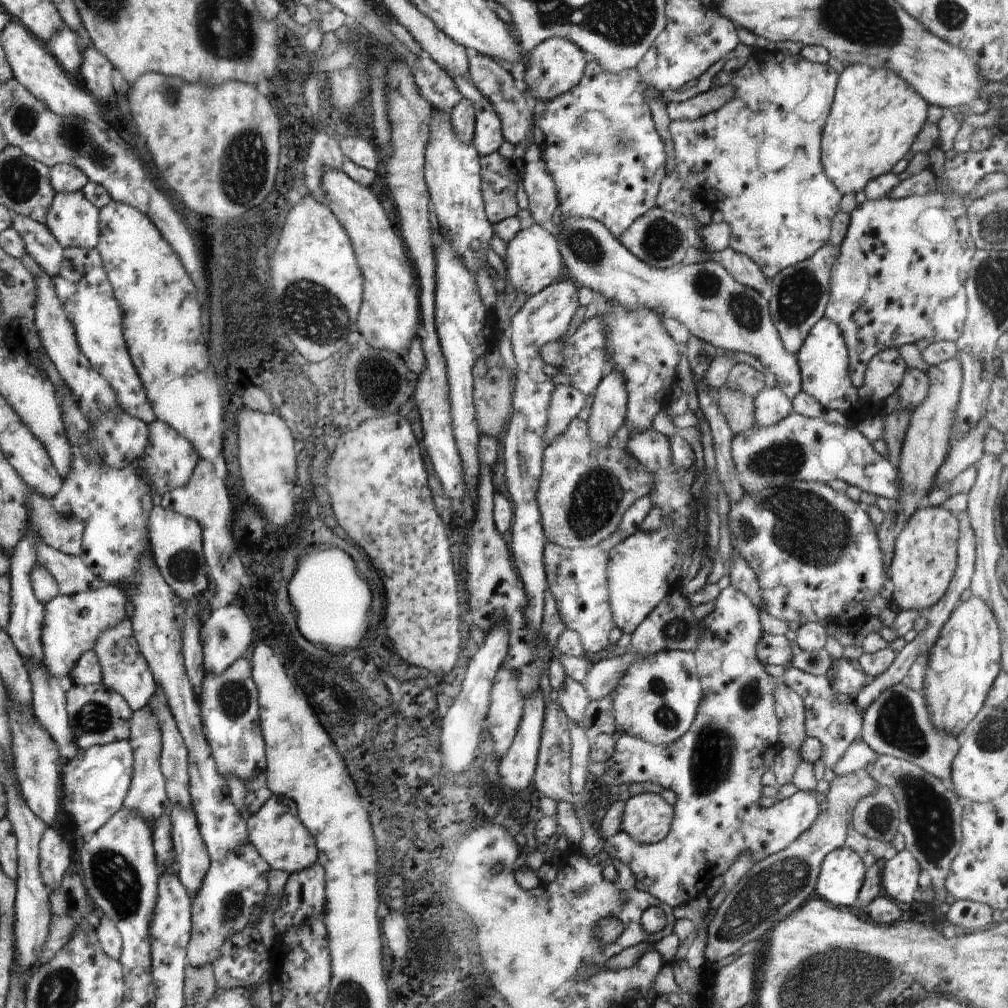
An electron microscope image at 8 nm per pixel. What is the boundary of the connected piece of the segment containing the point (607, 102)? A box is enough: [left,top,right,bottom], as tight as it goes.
[533,61,667,239]

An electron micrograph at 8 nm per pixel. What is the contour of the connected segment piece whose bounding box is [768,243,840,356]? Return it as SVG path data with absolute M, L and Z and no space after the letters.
M828 243L810 258L786 267L772 278L772 296L768 300L771 320L781 336L784 348L794 356L803 346L812 326L823 317L829 299L831 266L839 254L839 247Z

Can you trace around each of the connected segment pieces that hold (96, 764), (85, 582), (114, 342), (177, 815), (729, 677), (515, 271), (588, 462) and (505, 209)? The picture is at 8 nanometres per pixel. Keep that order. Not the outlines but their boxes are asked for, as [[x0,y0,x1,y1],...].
[[63,740,133,843],[37,537,102,595],[50,247,156,425],[168,805,211,893],[600,585,821,909],[504,222,565,296],[536,417,653,549],[479,151,525,224]]

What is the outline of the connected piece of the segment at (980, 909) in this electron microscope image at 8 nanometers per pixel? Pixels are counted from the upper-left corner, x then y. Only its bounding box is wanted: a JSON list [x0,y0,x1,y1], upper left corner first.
[945,899,993,934]

